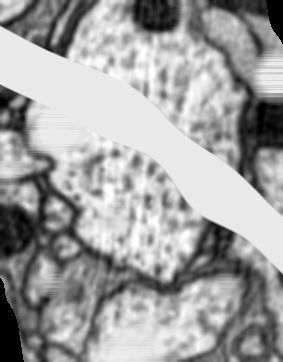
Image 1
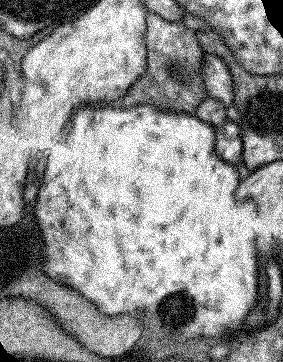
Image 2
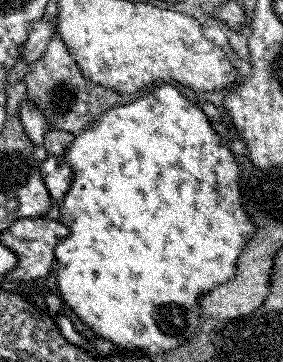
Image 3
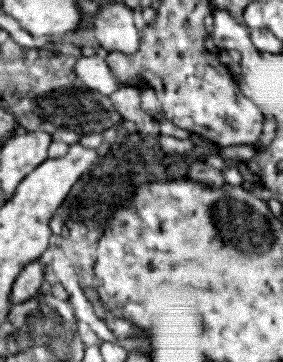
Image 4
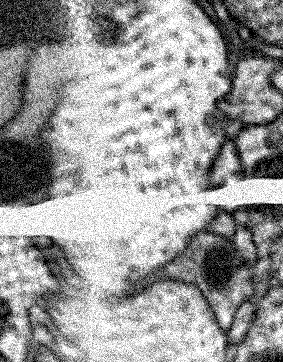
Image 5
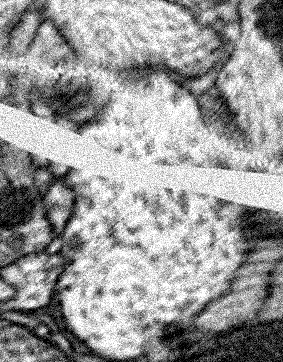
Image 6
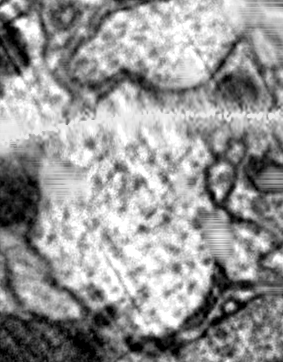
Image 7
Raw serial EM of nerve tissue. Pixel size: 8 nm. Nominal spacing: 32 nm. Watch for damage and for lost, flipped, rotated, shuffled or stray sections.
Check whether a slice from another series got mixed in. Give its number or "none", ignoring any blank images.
4

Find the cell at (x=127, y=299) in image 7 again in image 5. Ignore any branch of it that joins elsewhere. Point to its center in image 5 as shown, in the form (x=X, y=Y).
(x=130, y=124)

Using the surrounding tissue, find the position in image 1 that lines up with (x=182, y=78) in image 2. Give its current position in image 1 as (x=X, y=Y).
(x=72, y=285)

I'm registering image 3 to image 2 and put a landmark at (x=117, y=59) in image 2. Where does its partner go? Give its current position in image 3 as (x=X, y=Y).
(x=110, y=56)

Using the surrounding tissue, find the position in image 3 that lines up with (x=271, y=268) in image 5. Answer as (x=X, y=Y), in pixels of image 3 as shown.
(x=3, y=99)

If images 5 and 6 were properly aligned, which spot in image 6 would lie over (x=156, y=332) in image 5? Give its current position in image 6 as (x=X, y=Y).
(x=130, y=20)

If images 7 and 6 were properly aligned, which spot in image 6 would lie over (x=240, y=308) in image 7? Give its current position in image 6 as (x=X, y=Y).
(x=32, y=334)

